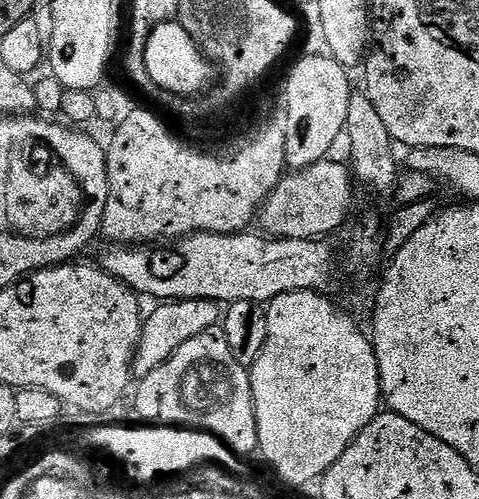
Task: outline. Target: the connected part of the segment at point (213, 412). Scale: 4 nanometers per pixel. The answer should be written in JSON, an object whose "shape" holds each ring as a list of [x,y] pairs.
{"shape":[[[223,330],[203,332],[198,334],[198,338],[190,338],[190,342],[178,346],[178,350],[167,362],[158,366],[158,370],[146,374],[135,388],[136,412],[144,419],[141,421],[151,422],[156,426],[179,426],[185,430],[210,432],[244,458],[259,449],[252,378],[249,369],[243,368],[238,358],[234,358],[230,351],[230,342],[226,342]]]}

